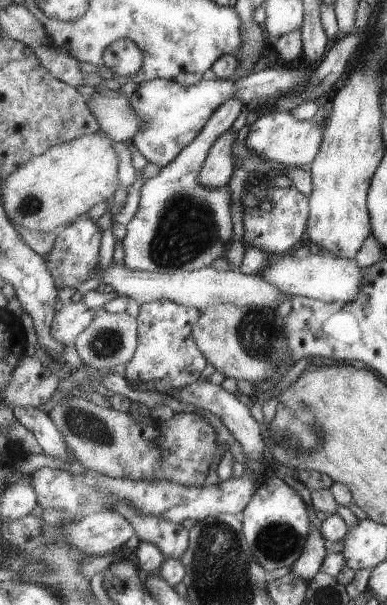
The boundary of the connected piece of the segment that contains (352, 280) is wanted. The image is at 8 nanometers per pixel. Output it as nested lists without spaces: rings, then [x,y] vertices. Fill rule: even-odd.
[[[290,252],[288,254],[271,254],[257,275],[263,275],[269,283],[283,289],[291,297],[307,296],[326,302],[352,301],[359,297],[359,291],[365,283],[365,268],[359,261],[347,258],[327,257],[324,253],[310,255],[299,260]]]

